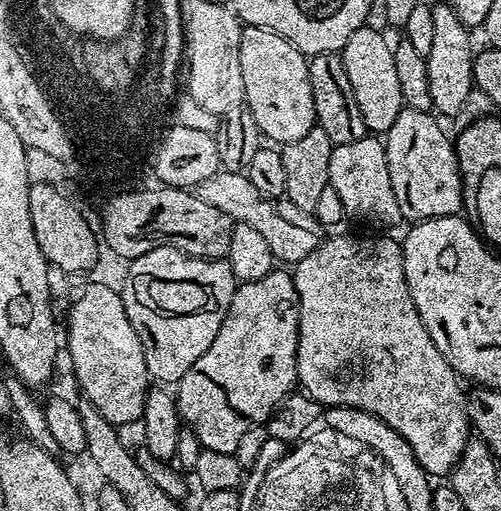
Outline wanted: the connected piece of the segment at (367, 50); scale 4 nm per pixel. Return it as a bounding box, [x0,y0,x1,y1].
[339,27,405,133]

